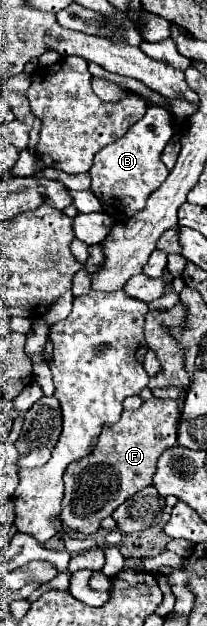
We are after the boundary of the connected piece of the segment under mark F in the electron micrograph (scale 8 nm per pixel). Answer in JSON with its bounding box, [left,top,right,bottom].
[60,399,180,533]

